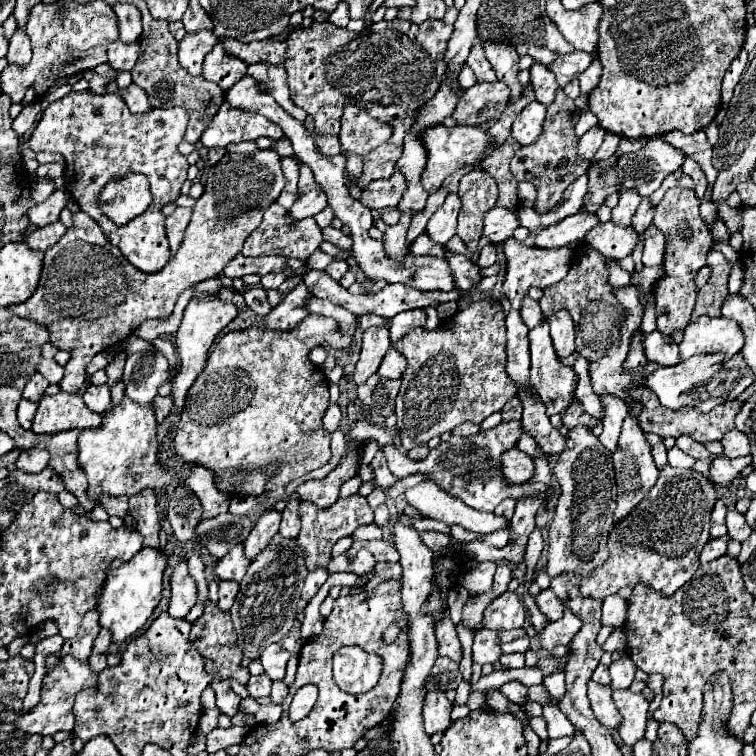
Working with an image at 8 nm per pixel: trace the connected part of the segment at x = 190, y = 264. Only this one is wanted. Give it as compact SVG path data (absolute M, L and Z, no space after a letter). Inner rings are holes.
M255 150L249 156L243 156L243 154L223 156L207 172L205 192L193 206L193 216L185 230L181 248L155 274L145 274L145 272L137 270L133 264L129 264L129 260L115 246L109 244L109 240L101 232L101 226L97 222L93 222L89 214L73 212L73 226L67 228L65 236L53 248L45 250L41 280L39 280L33 296L21 304L9 306L9 310L13 314L17 314L21 318L35 320L37 324L43 324L51 332L51 344L55 348L67 350L71 354L71 360L65 364L65 378L59 384L61 390L79 394L87 386L89 376L87 376L85 368L95 354L121 344L147 318L161 318L161 320L169 318L177 298L185 290L193 288L195 284L199 284L207 278L221 274L223 268L229 264L229 260L241 252L243 242L249 236L249 232L253 232L257 228L257 224L261 224L263 210L277 200L285 182L287 180L281 172L281 156L273 150Z

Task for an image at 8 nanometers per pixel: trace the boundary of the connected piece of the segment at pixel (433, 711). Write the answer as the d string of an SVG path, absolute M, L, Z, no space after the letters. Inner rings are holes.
M429 692L423 704L423 726L425 732L431 736L435 732L443 732L451 724L451 710L453 704L445 698L445 692Z

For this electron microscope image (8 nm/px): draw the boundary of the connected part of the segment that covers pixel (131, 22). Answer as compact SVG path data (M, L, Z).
M115 4L113 10L119 18L119 40L127 44L137 42L141 36L141 12L131 4Z

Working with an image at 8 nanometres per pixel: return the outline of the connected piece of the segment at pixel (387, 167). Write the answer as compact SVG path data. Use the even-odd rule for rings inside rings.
M381 20L373 24L373 28L365 28L361 32L351 32L347 28L337 28L331 22L313 22L309 28L295 28L287 36L287 56L285 56L285 70L291 100L303 108L315 122L315 130L319 134L339 134L339 118L343 114L345 104L353 104L365 108L373 118L395 126L395 134L387 144L381 144L373 152L365 156L363 162L363 176L359 186L365 188L371 180L389 178L393 174L393 166L397 164L399 156L403 154L403 138L413 126L419 108L429 102L441 82L447 80L447 64L445 64L445 44L453 34L453 26L445 24L443 20L425 20L421 24L413 24L409 20Z

